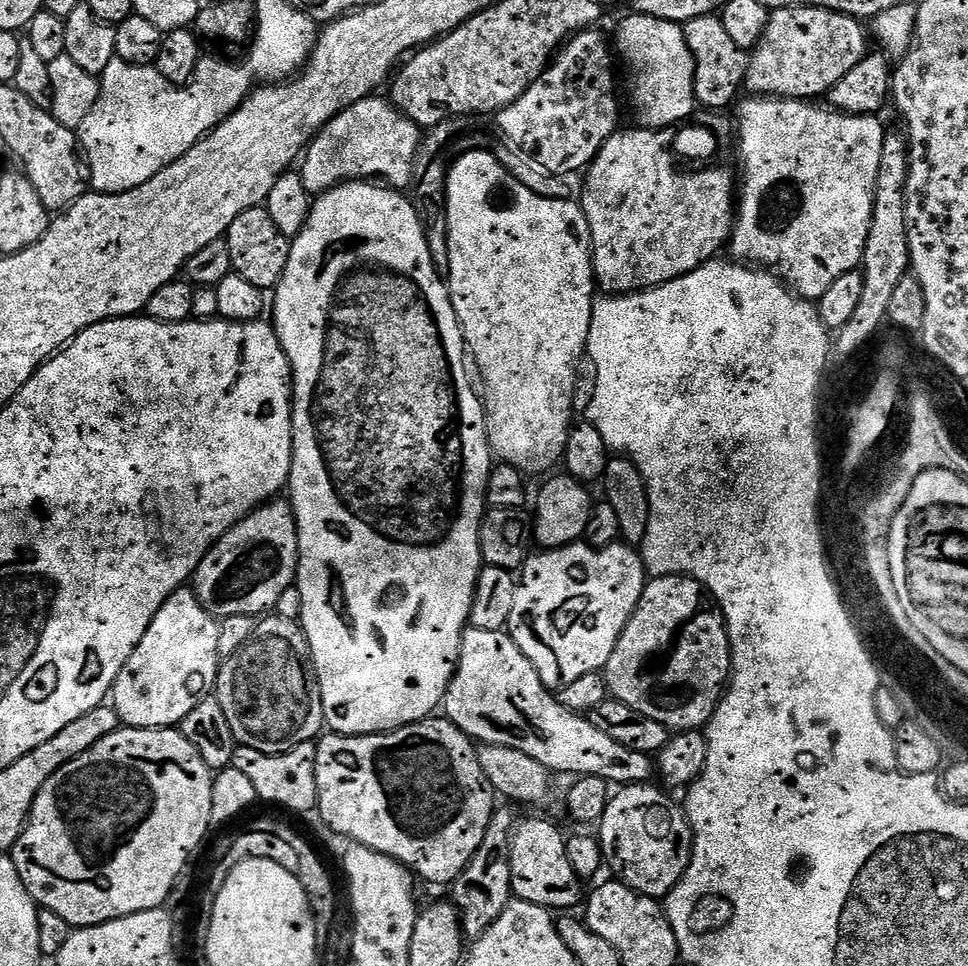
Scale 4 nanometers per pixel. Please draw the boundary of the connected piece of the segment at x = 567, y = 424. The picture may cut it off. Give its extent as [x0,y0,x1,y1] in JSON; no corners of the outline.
[446,150,598,474]

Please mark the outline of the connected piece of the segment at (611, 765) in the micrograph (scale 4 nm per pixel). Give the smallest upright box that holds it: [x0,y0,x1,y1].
[442,627,654,785]

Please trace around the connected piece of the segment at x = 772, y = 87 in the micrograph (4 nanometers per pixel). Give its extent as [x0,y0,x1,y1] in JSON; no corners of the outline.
[744,6,870,100]

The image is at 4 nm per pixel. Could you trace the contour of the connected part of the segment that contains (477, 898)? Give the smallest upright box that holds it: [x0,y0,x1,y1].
[451,806,518,937]

